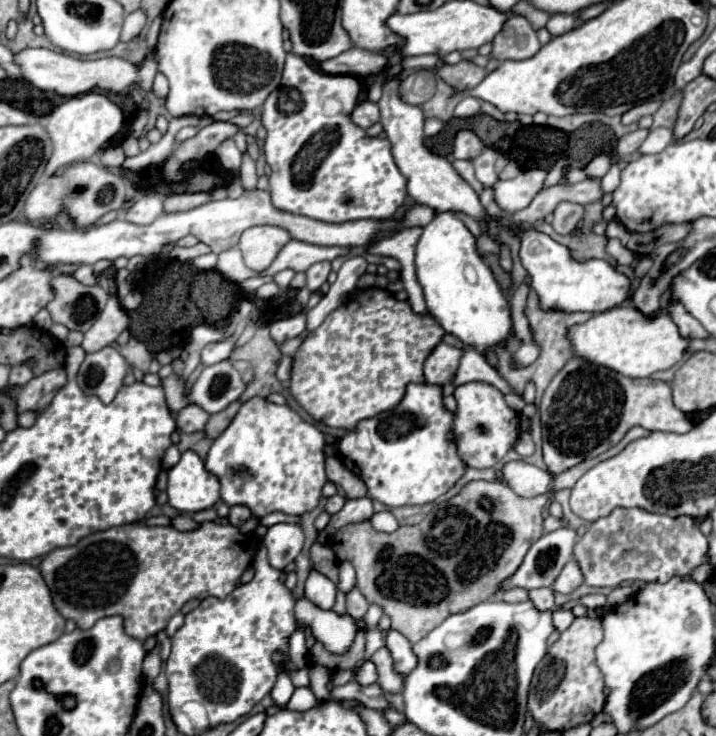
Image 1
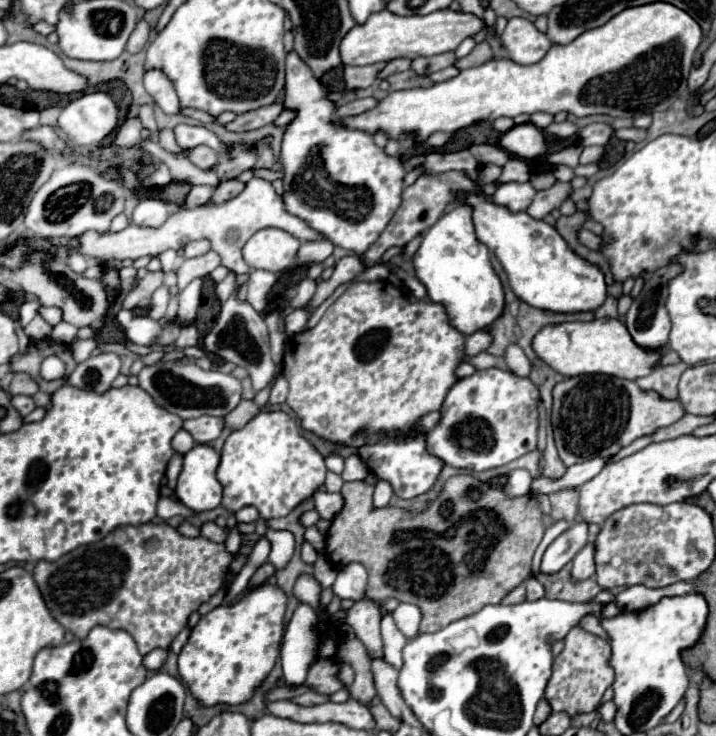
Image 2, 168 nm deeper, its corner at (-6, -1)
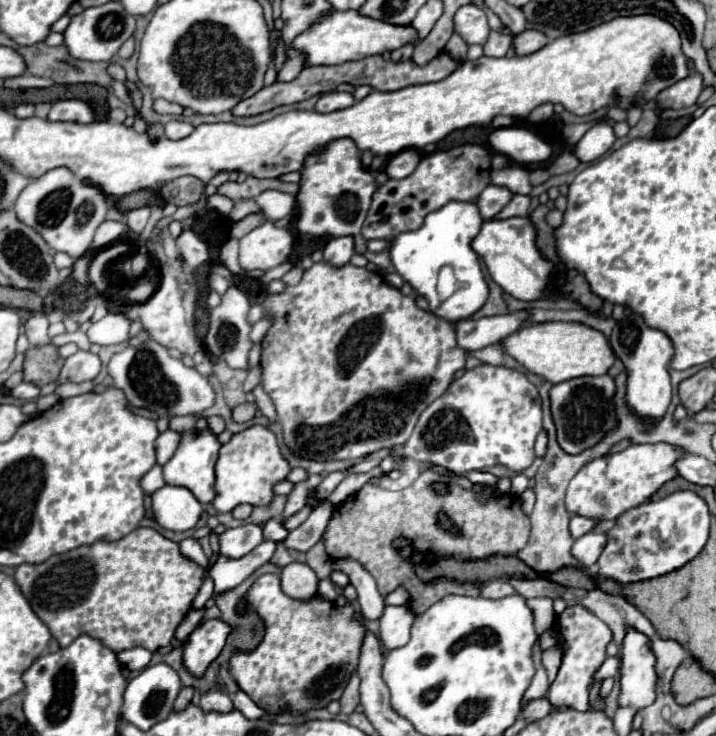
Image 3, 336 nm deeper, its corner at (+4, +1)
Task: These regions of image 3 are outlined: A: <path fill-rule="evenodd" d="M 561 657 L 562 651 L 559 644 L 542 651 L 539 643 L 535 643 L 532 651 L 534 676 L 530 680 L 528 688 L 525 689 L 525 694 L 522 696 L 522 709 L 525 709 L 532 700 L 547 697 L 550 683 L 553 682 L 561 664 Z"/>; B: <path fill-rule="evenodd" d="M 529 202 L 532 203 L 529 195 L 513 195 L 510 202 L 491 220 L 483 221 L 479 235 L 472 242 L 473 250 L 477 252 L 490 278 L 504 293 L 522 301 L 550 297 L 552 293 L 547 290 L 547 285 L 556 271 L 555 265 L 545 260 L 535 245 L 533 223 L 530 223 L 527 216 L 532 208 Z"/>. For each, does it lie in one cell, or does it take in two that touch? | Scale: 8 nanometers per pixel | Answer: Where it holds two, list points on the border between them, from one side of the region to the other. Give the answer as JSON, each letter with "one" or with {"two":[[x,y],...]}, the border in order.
{"A":{"two":[[542,651],[541,662],[547,679],[550,682]]},"B":{"two":[[526,216],[508,217],[491,219]]}}

